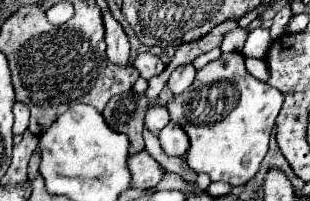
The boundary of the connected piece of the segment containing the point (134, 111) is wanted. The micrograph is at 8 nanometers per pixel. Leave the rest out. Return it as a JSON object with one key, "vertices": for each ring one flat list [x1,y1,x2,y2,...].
{"vertices":[[131,90,125,94,113,96,113,100,103,110,105,122,115,132,121,132,129,138,129,142,131,142,129,156,137,154,145,148,145,140,143,140,141,132,143,132,147,104,149,104,149,100,145,98,145,94,137,94]]}

